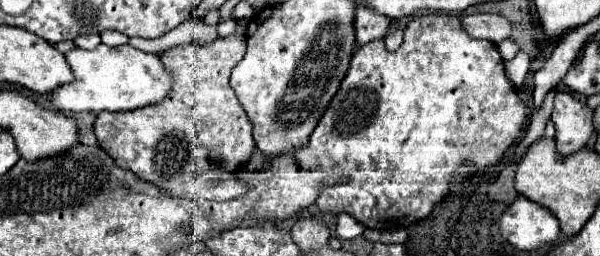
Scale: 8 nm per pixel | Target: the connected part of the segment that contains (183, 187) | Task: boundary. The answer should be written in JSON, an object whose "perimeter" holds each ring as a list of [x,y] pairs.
{"perimeter":[[[235,34],[219,38],[207,46],[183,44],[163,52],[163,64],[175,78],[175,86],[167,96],[167,102],[145,106],[131,114],[99,114],[93,128],[101,148],[119,168],[131,170],[139,180],[151,182],[171,196],[189,200],[231,200],[241,196],[249,186],[237,178],[237,170],[247,164],[255,144],[251,122],[247,114],[243,114],[243,106],[239,106],[235,92],[231,90],[229,76],[241,62],[243,54],[245,38]]]}

